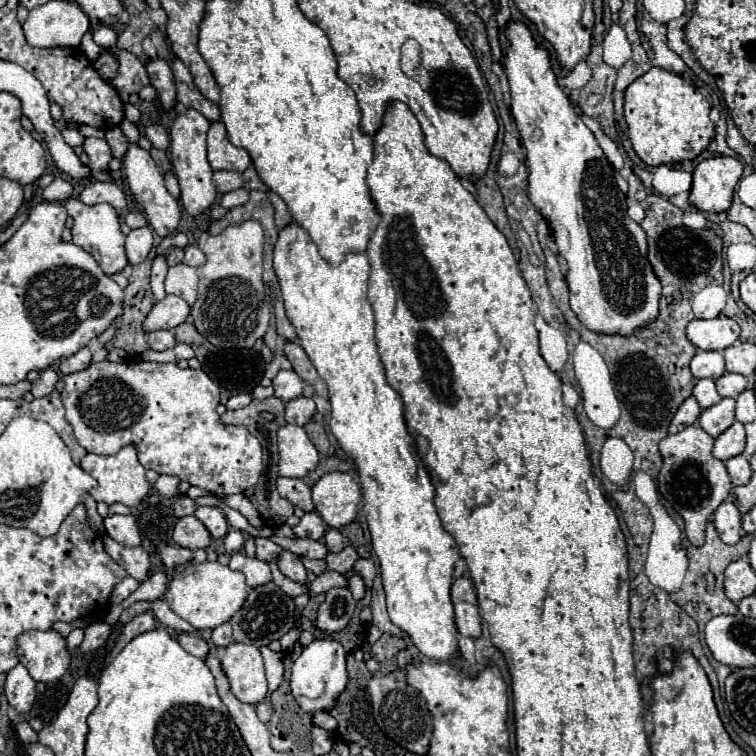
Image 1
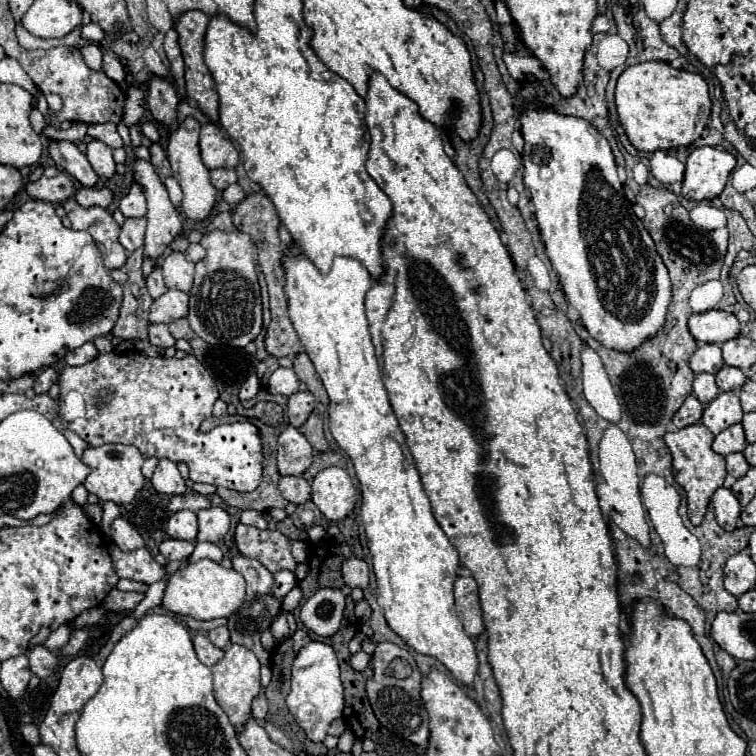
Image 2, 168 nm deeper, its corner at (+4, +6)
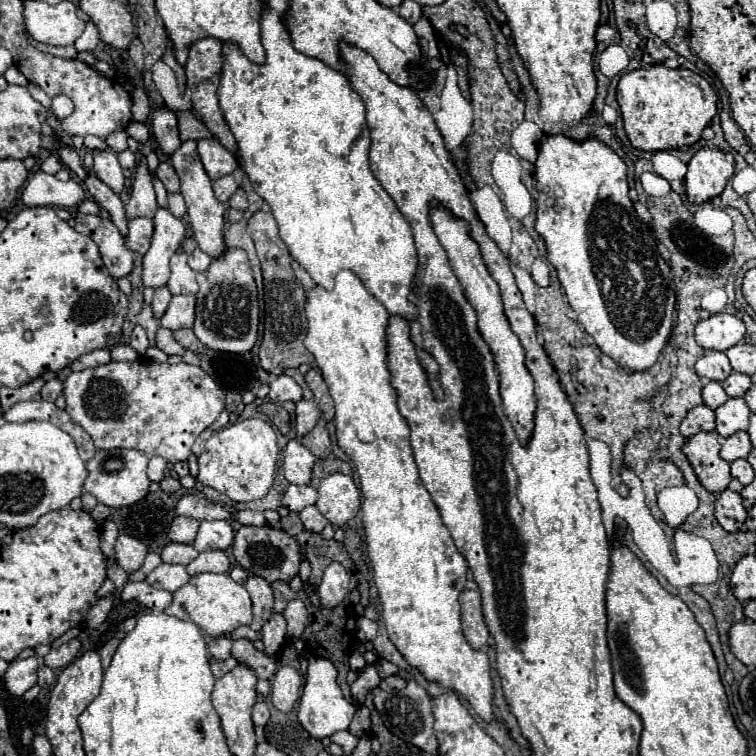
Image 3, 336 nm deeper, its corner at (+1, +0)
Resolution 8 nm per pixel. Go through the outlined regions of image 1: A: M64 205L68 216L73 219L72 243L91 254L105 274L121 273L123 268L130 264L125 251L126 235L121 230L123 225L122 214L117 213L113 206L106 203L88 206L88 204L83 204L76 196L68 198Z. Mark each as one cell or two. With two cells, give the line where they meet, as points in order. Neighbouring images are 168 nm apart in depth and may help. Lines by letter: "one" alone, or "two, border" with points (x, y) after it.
A: one

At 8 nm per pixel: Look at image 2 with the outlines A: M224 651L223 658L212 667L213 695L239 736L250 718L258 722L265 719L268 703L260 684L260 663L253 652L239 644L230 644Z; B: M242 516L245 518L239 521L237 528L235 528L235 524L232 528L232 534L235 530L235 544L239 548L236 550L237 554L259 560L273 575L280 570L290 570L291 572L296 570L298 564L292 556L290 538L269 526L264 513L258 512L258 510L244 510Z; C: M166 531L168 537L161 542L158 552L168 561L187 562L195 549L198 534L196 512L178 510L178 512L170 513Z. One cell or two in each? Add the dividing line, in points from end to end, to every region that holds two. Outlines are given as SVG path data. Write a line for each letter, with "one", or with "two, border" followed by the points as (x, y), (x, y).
A: two, border (262, 692), (251, 702), (252, 717)
B: two, border (242, 521), (260, 528), (269, 526)
C: two, border (168, 537), (182, 539), (195, 541)

